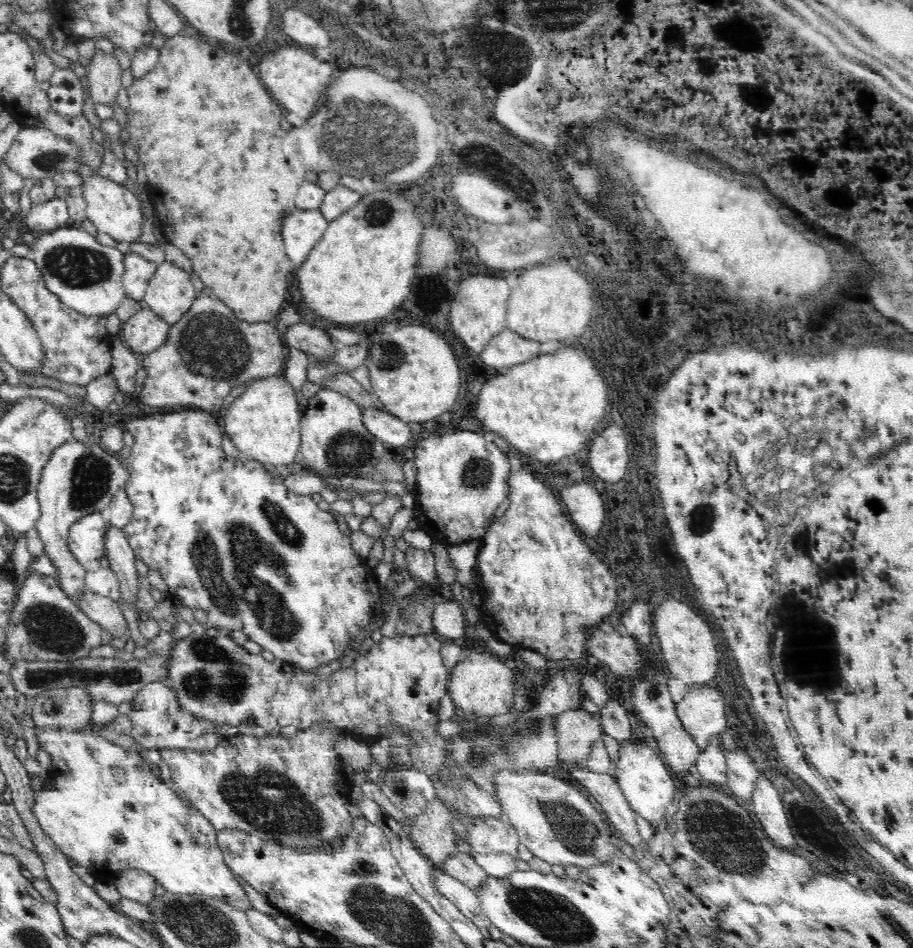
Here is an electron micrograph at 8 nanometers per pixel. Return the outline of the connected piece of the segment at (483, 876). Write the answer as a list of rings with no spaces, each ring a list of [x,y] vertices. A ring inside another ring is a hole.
[[[458,852],[440,865],[443,872],[460,880],[473,891],[480,890],[490,876],[476,862],[474,856]]]

